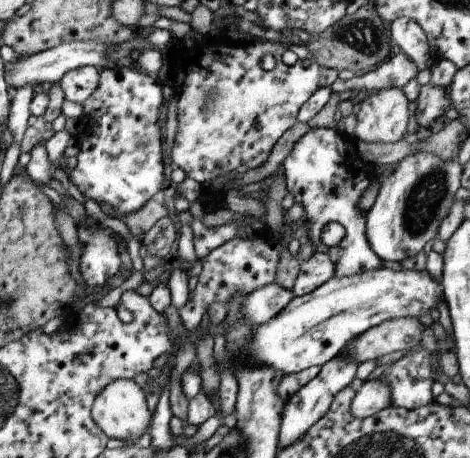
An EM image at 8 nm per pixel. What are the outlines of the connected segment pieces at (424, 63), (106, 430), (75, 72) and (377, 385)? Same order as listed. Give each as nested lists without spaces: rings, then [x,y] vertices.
[[[399,17],[390,22],[388,29],[391,43],[403,51],[417,65],[418,70],[432,65],[425,33],[416,22]]]
[[[115,379],[107,383],[95,396],[90,408],[91,420],[107,438],[117,438],[122,441],[138,440],[143,434],[152,414],[145,405],[144,392],[133,379]]]
[[[89,65],[67,71],[59,80],[65,100],[69,102],[82,102],[91,94],[98,83],[97,68]]]
[[[379,378],[365,380],[354,392],[350,412],[355,418],[365,418],[390,406],[390,388]]]

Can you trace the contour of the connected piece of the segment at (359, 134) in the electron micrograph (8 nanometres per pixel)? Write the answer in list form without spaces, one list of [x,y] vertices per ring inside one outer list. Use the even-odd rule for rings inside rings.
[[[402,87],[371,92],[360,102],[354,126],[354,142],[397,142],[407,128],[407,104],[409,101]]]

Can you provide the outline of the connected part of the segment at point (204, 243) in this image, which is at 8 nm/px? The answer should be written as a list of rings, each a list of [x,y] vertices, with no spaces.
[[[198,220],[191,223],[190,229],[192,232],[192,245],[197,258],[204,257],[209,254],[210,250],[221,246],[225,241],[231,240],[238,231],[235,224],[206,227]]]

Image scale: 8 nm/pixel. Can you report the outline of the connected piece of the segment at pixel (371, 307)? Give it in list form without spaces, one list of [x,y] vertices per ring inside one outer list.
[[[381,267],[372,271],[363,271],[350,277],[331,277],[320,287],[300,297],[293,297],[285,308],[281,309],[269,322],[260,324],[248,337],[248,342],[241,347],[240,356],[233,358],[234,353],[229,353],[225,348],[225,362],[234,375],[234,368],[246,364],[271,367],[272,371],[282,372],[283,376],[295,374],[303,369],[316,366],[321,367],[330,361],[352,338],[363,334],[367,329],[377,326],[383,321],[401,317],[425,316],[431,308],[436,308],[437,302],[442,300],[440,283],[435,282],[425,270],[409,269],[399,272]]]

